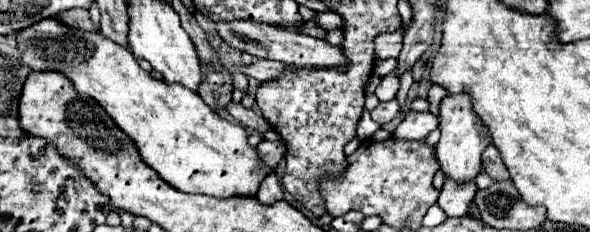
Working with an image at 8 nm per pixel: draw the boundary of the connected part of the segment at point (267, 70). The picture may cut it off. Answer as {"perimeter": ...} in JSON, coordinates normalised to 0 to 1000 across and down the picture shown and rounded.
{"perimeter":[[[434,263],[434,272],[424,272],[424,280],[410,280],[410,315],[447,358],[447,349],[468,341],[481,306],[481,289],[485,280],[471,272],[471,263]]]}

